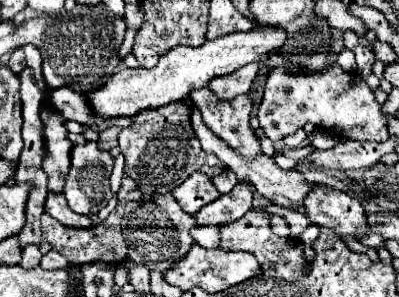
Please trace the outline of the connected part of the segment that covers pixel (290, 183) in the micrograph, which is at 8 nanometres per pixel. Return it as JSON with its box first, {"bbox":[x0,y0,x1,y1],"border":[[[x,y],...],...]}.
{"bbox":[192,108,318,210],"border":[[[194,108],[194,112],[192,112],[192,128],[194,128],[196,138],[200,140],[204,152],[216,154],[216,156],[224,162],[224,166],[228,166],[228,168],[238,176],[238,180],[248,180],[248,182],[250,182],[264,198],[268,198],[272,204],[284,206],[284,208],[288,208],[288,210],[300,210],[302,204],[304,204],[304,198],[310,194],[310,190],[312,190],[314,186],[318,186],[318,184],[308,182],[300,172],[292,172],[292,170],[284,172],[270,156],[260,154],[260,156],[258,156],[256,160],[252,160],[252,162],[250,162],[250,160],[244,160],[236,150],[232,150],[228,144],[224,144],[224,140],[220,140],[220,138],[202,122],[202,116],[200,116],[200,112],[196,112],[196,108]]]}

